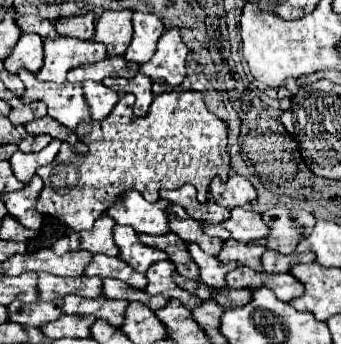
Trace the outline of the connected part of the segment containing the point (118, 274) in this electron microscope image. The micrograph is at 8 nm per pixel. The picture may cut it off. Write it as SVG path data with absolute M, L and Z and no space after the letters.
M95 254L89 262L89 266L85 268L85 276L101 276L101 278L117 278L123 280L125 284L143 290L147 284L145 274L135 272L129 264L125 264L119 256L111 258L105 254Z

